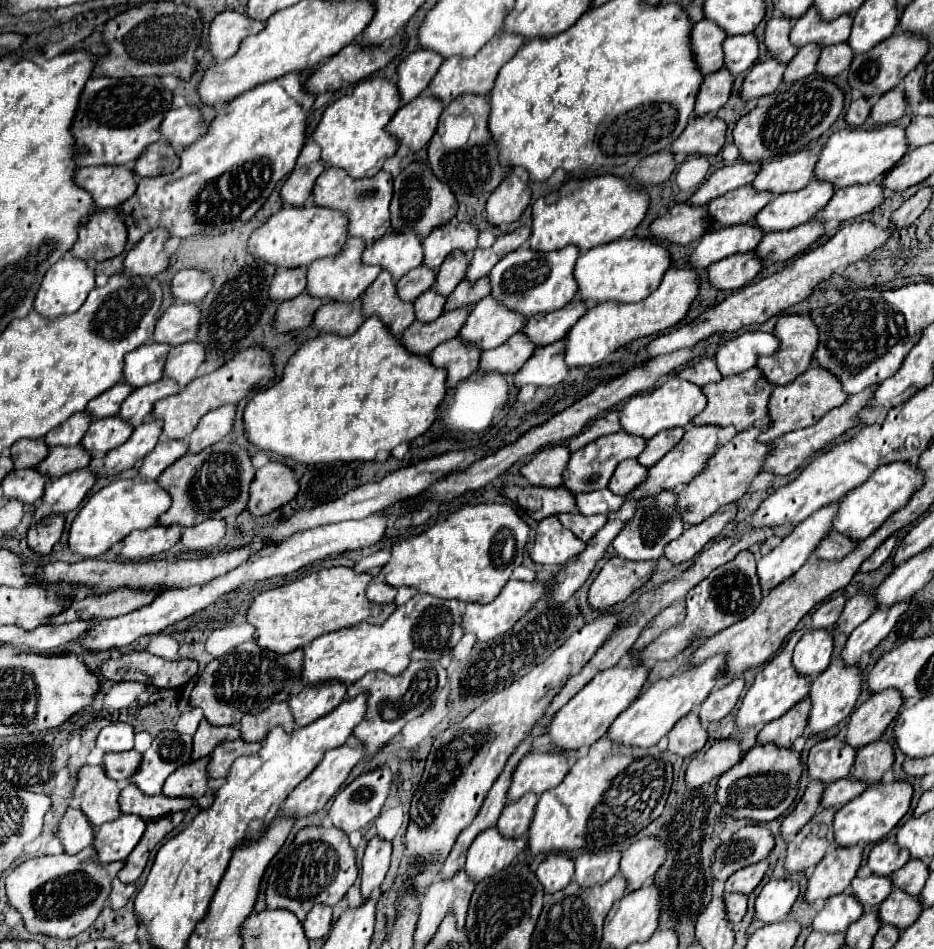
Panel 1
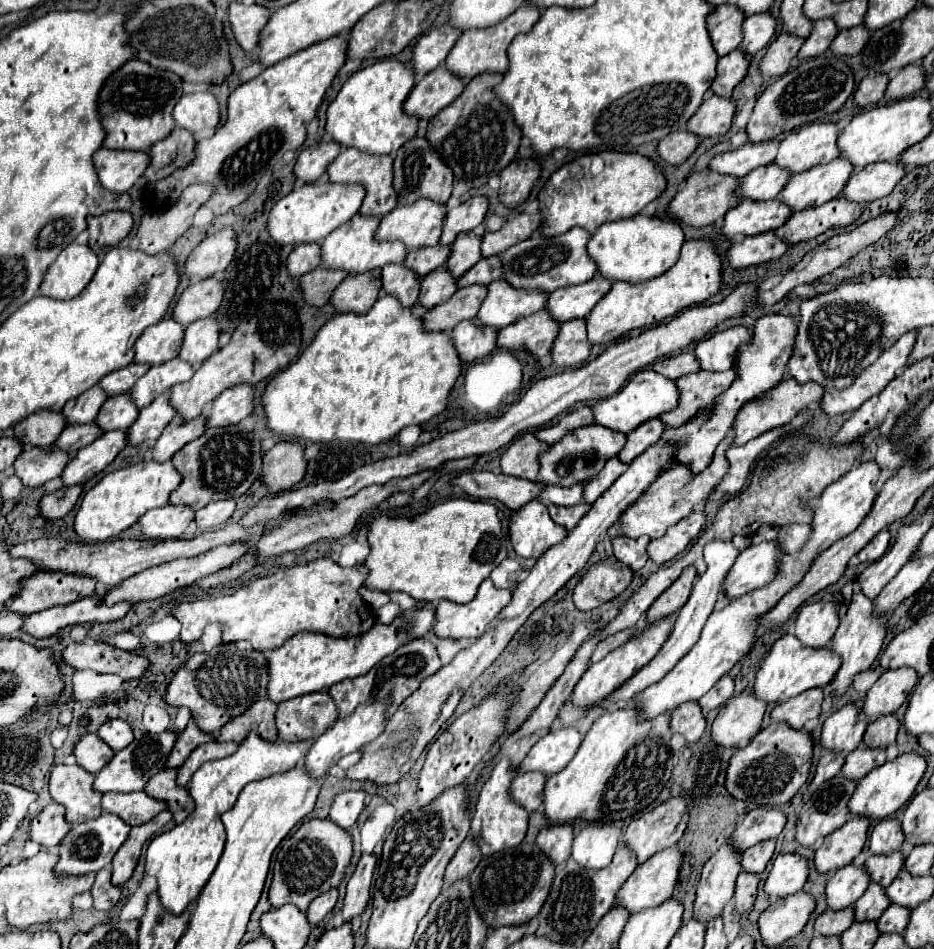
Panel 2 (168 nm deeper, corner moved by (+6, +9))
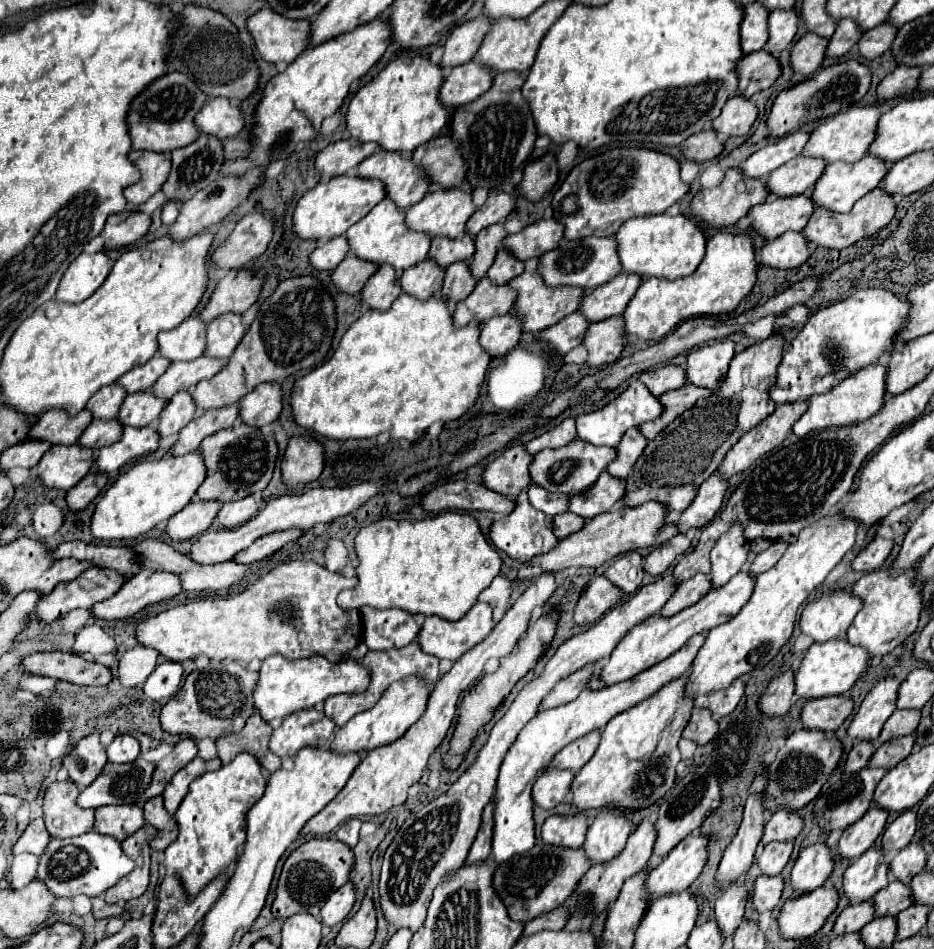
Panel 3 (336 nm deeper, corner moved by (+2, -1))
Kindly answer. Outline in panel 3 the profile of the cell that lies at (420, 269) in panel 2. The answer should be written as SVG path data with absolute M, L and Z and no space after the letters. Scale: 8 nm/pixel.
M464 233L460 239L432 239L432 247L430 247L430 257L438 261L440 267L448 267L456 261L466 261L474 255L474 237Z

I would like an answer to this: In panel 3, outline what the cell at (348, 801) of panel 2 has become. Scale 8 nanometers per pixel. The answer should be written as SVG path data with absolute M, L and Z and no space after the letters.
M350 819L336 829L336 837L348 847L354 847L358 843L358 831L360 831L360 819Z

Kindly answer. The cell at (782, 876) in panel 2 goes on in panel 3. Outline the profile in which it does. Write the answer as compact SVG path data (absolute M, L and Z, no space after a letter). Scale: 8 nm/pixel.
M826 843L808 845L796 859L790 877L796 895L810 893L816 887L824 885L824 881L830 877L832 871L834 871L834 859L830 847Z

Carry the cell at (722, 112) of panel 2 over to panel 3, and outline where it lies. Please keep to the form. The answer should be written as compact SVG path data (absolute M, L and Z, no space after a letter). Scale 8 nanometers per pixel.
M732 97L724 105L720 117L714 119L714 131L726 139L734 135L746 135L758 117L758 109L750 99Z

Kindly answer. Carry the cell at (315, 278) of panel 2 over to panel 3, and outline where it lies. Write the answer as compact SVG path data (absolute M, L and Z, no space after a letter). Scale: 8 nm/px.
M346 255L346 259L334 269L332 281L340 291L346 291L350 295L360 293L364 283L378 271L374 263L364 263L362 259L356 259L356 255Z

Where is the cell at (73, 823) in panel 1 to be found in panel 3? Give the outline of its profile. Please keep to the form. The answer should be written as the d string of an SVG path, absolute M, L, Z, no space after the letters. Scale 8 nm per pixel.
M34 819L26 831L22 833L22 837L14 843L12 847L12 855L18 855L18 853L34 853L34 855L42 855L46 845L50 841L50 835L44 827L44 821L42 819Z

